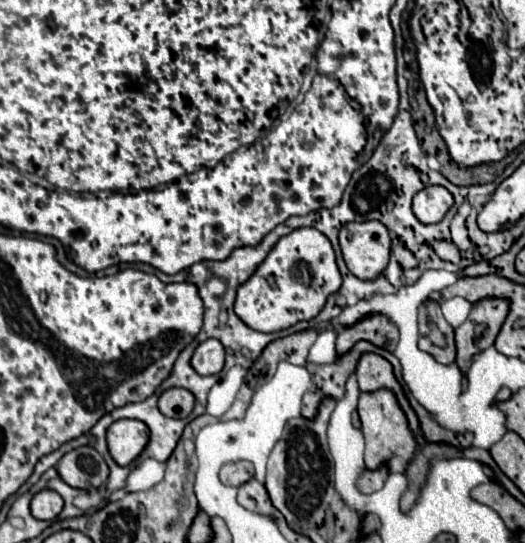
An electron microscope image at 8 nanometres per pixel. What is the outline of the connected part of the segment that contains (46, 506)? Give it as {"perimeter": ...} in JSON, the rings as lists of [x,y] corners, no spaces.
{"perimeter":[[[42,489],[38,491],[32,501],[30,501],[30,511],[36,519],[46,519],[46,521],[54,521],[56,515],[62,511],[64,501],[62,497],[52,491],[52,489]]]}

